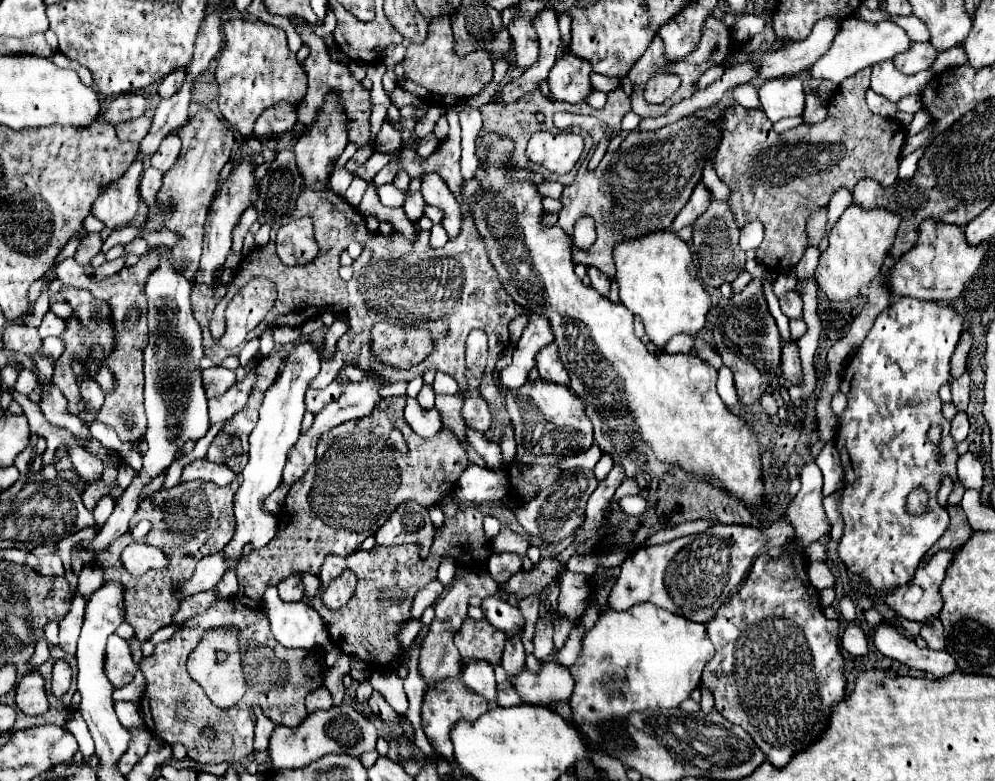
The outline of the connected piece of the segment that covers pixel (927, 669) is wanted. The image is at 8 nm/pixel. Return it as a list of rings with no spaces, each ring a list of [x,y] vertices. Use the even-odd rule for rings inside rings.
[[[880,625],[876,629],[874,645],[886,657],[924,673],[924,677],[928,679],[946,679],[958,669],[948,651],[936,651],[930,647],[920,649],[914,641],[908,641],[894,627],[888,625]]]

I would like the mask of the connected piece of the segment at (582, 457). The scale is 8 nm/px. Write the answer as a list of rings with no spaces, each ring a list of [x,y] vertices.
[[[594,445],[590,451],[580,453],[580,455],[572,455],[570,459],[560,461],[558,465],[560,465],[562,469],[576,469],[576,467],[588,467],[588,469],[594,469],[594,465],[598,463],[600,457],[602,457],[602,449],[600,449],[598,445]]]

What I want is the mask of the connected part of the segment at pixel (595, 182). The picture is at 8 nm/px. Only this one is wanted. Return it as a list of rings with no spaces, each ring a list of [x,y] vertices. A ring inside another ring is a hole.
[[[682,117],[676,123],[670,123],[658,131],[652,133],[640,133],[640,131],[632,131],[620,145],[618,151],[614,153],[606,153],[604,159],[600,161],[600,165],[590,171],[586,167],[586,163],[582,163],[576,181],[570,187],[576,189],[566,189],[562,195],[562,203],[564,209],[556,215],[546,215],[544,223],[556,223],[558,227],[562,227],[564,231],[572,233],[572,227],[576,223],[576,219],[590,215],[596,219],[596,233],[598,239],[592,245],[590,251],[578,251],[574,249],[574,259],[576,263],[584,263],[584,265],[594,265],[600,271],[604,271],[608,277],[614,277],[614,259],[612,259],[612,249],[620,239],[628,239],[628,237],[638,237],[644,235],[648,231],[656,231],[656,229],[670,229],[674,217],[678,215],[678,211],[688,203],[694,187],[700,183],[702,179],[702,171],[704,165],[708,161],[714,159],[718,145],[722,139],[722,129],[720,125],[712,125],[708,119],[704,117]]]

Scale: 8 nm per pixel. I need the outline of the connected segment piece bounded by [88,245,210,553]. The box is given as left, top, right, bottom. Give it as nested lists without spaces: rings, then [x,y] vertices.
[[[156,247],[158,253],[158,267],[150,273],[146,281],[146,297],[148,297],[148,345],[144,349],[144,407],[148,417],[146,429],[146,443],[148,451],[144,455],[144,467],[132,485],[124,491],[122,499],[116,503],[114,513],[98,529],[96,537],[92,539],[88,551],[100,553],[106,551],[122,533],[128,531],[128,521],[138,509],[138,493],[140,489],[150,483],[164,467],[174,461],[174,453],[190,439],[200,439],[210,429],[208,417],[208,399],[202,385],[202,367],[200,359],[204,357],[202,345],[202,329],[194,319],[190,293],[192,281],[182,275],[180,269],[174,267],[170,259],[168,247]]]

